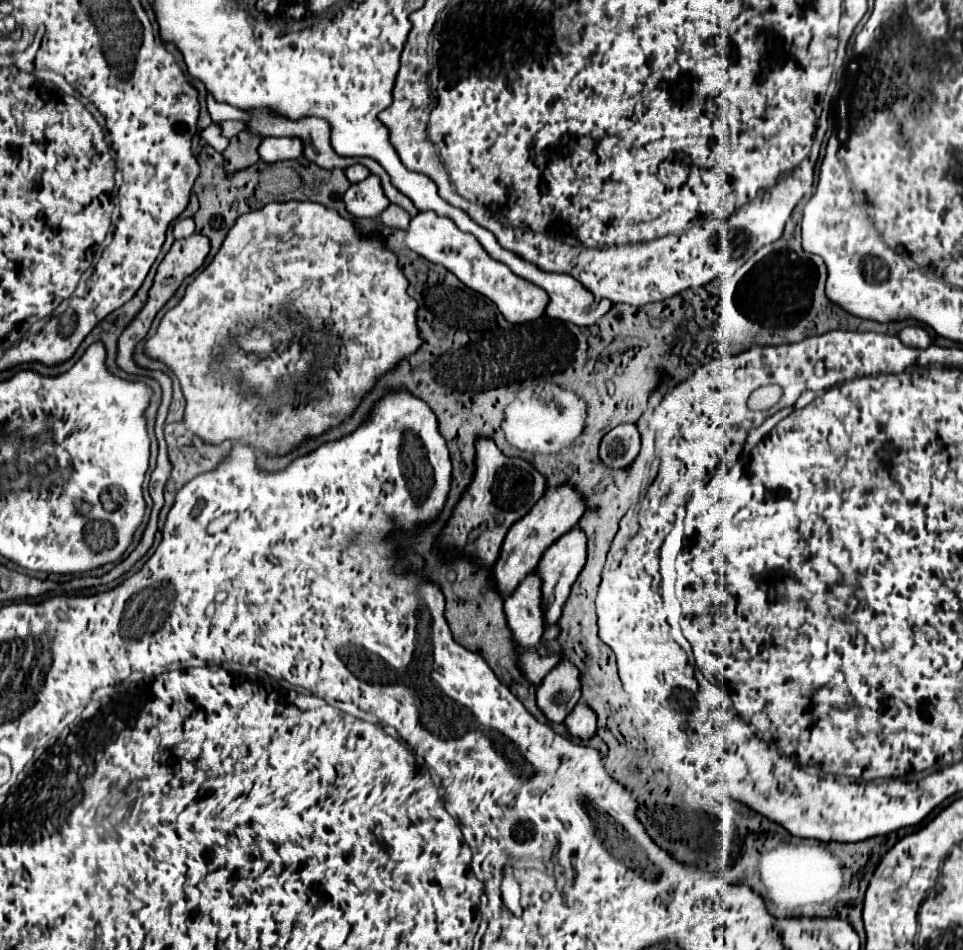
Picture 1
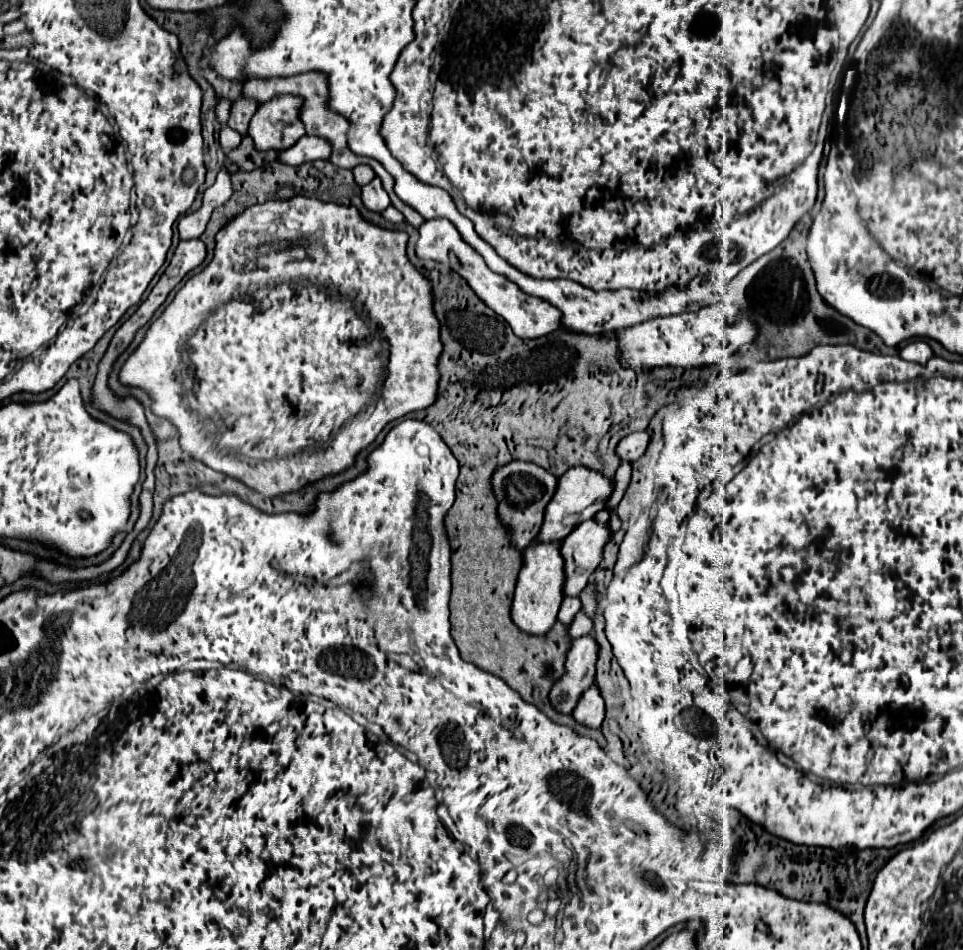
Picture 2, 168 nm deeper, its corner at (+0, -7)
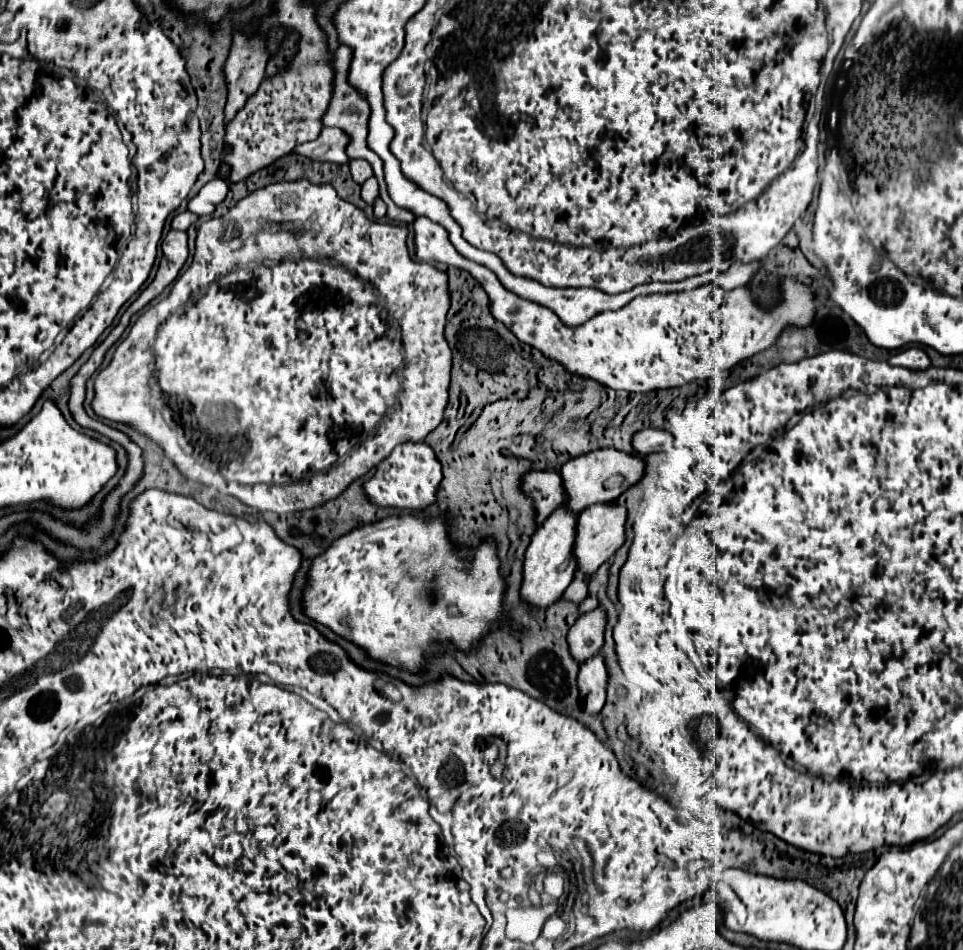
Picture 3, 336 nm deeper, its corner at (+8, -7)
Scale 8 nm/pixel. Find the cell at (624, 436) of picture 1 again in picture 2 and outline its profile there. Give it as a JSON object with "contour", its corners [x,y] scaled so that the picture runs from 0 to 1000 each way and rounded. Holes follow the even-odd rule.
{"contour":[[[656,455],[642,465],[640,478],[646,486],[660,486],[669,478],[671,469],[673,469],[673,455]]]}

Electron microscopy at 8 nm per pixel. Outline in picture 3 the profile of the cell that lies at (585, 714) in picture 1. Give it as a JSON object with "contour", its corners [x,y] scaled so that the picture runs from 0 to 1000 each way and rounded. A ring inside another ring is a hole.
{"contour":[[[625,686],[611,693],[602,701],[600,722],[604,724],[604,745],[613,752],[621,752],[627,743],[631,722],[631,701],[627,697]]]}

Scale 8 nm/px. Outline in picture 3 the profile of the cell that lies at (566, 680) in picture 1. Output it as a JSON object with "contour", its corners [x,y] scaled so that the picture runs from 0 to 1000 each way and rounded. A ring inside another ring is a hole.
{"contour":[[[625,638],[604,646],[596,661],[592,661],[590,678],[594,691],[604,699],[617,686],[621,686],[627,680],[627,663],[629,663],[629,644]]]}

